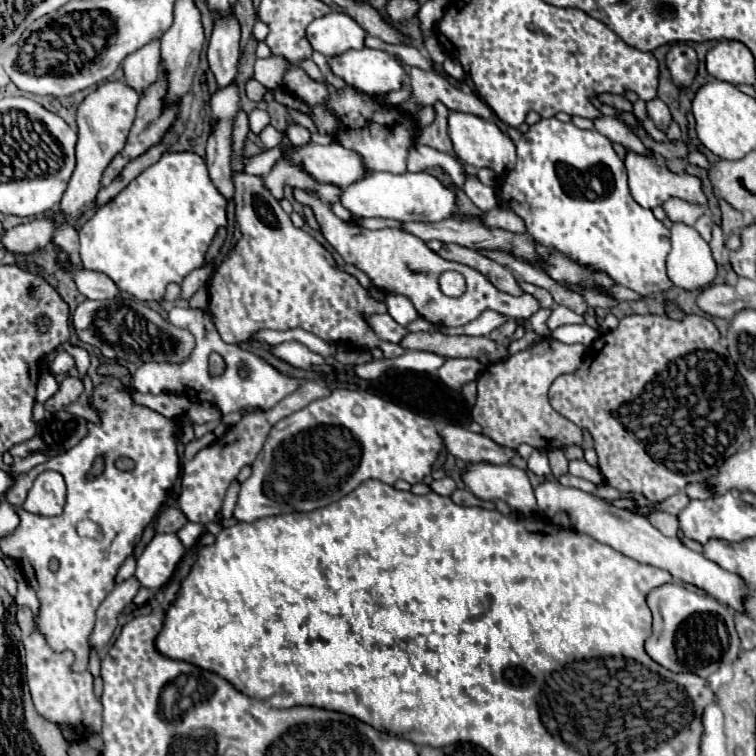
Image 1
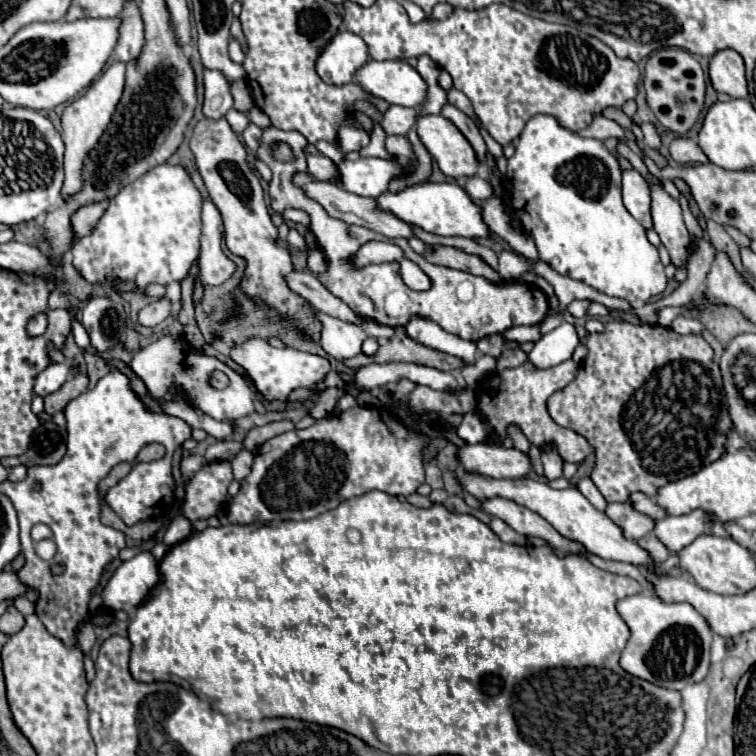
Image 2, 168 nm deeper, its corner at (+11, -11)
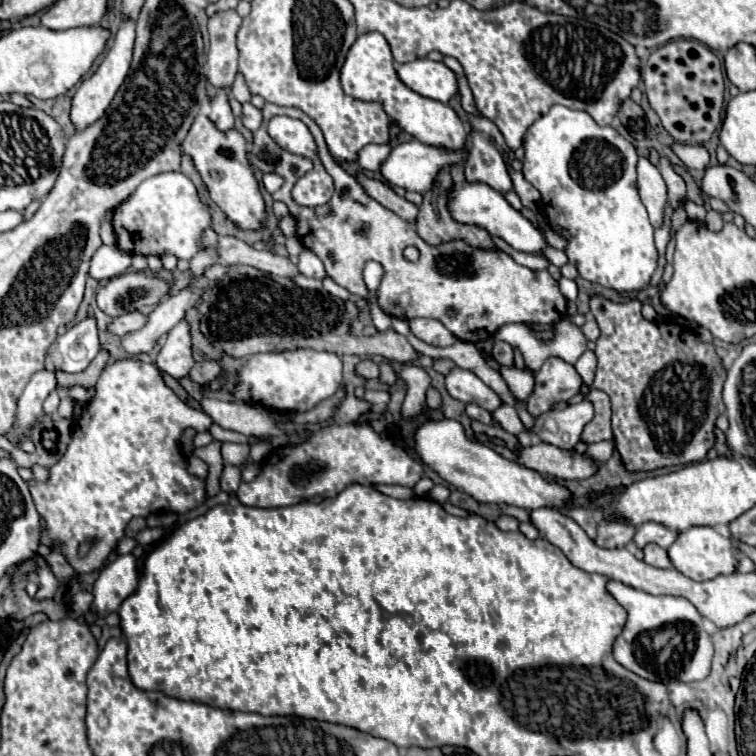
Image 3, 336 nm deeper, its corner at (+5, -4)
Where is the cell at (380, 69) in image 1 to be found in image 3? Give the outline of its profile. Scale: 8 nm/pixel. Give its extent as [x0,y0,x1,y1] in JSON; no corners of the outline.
[396,57,458,103]

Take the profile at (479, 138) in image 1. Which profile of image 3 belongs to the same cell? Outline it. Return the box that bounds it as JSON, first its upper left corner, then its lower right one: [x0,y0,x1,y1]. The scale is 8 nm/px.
[340,33,468,151]

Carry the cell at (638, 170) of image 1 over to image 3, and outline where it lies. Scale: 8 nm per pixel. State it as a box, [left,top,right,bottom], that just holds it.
[638,157,666,229]

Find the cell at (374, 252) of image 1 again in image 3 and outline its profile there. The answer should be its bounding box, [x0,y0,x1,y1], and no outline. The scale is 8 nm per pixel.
[248,103,566,343]

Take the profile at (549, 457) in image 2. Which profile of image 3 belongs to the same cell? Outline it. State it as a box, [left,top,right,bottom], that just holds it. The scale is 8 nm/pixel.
[534,401,594,449]

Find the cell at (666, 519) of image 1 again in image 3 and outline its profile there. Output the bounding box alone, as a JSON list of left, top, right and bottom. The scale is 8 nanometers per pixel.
[644,543,672,569]

